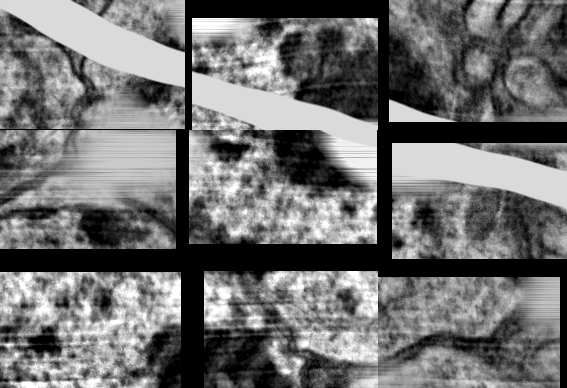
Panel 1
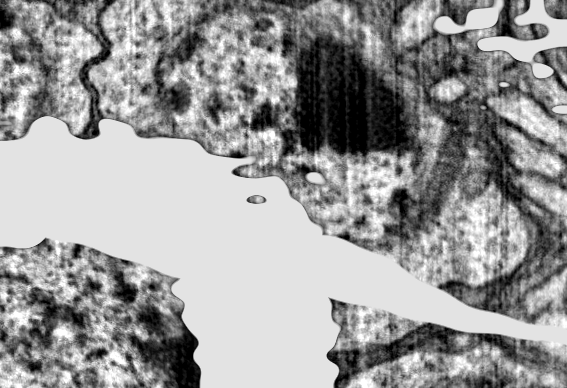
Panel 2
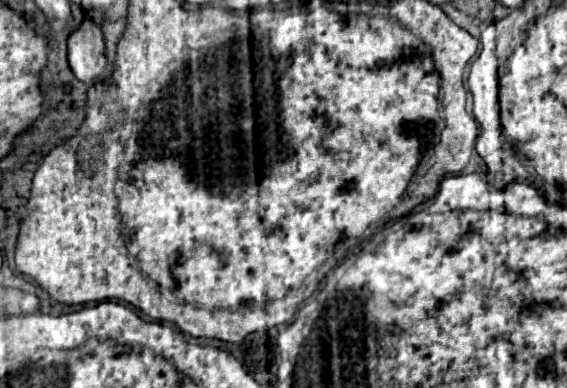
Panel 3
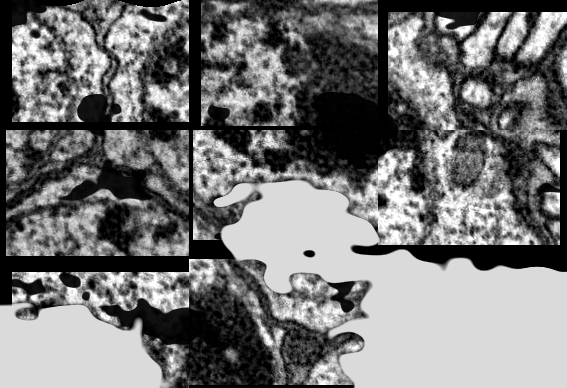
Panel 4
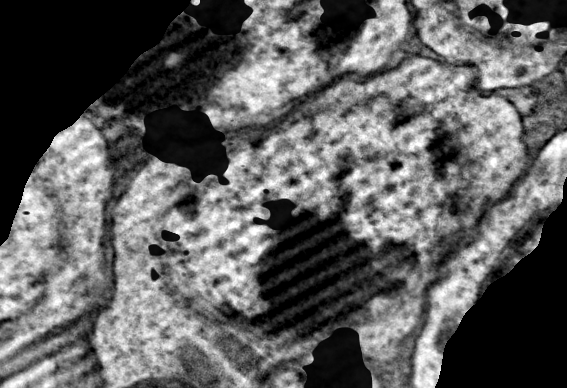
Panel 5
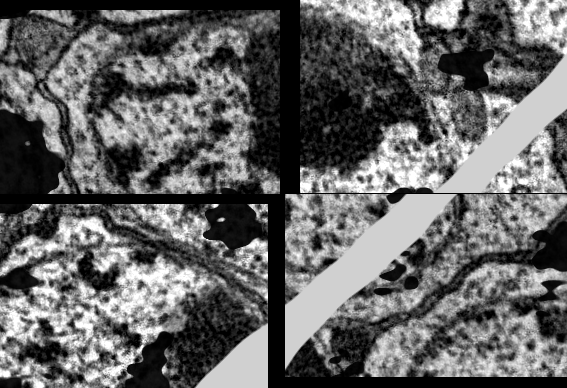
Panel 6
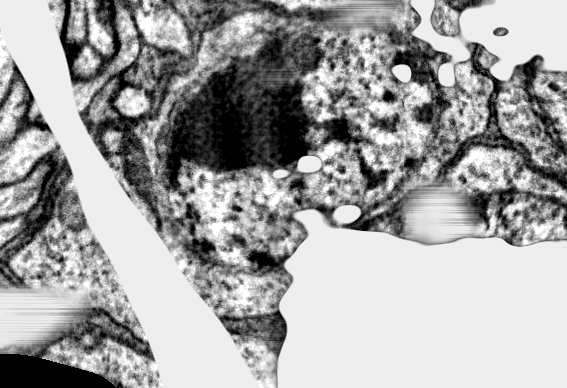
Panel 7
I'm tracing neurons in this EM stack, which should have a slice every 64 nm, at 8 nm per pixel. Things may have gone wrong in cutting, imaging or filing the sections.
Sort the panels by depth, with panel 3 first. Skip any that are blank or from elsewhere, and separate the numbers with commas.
3, 6, 4, 1, 5, 7, 2

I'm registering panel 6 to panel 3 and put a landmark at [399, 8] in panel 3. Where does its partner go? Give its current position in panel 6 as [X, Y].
[114, 35]

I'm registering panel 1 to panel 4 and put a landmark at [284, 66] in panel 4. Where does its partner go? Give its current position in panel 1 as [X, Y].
[283, 62]

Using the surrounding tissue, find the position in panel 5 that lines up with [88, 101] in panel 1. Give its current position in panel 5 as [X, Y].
[470, 86]

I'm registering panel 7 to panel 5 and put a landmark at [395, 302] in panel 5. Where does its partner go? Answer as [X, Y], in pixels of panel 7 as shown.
[258, 37]

